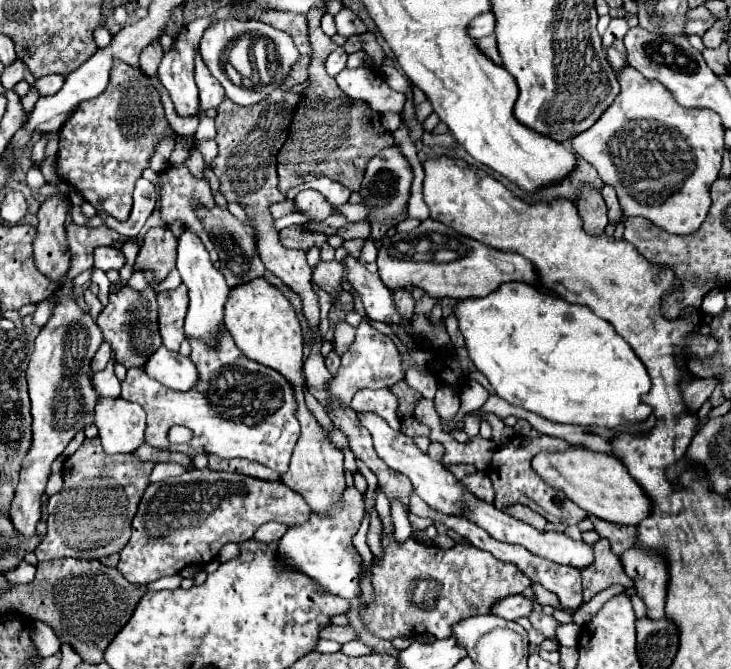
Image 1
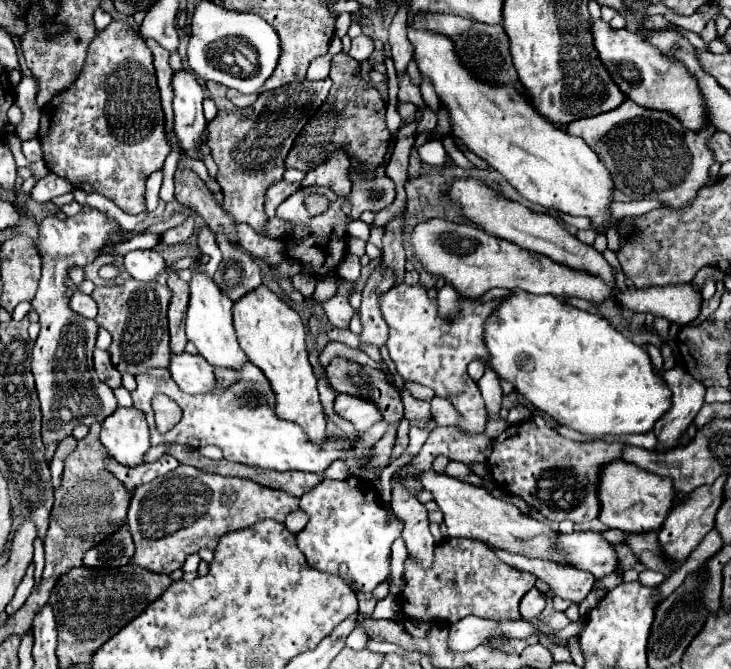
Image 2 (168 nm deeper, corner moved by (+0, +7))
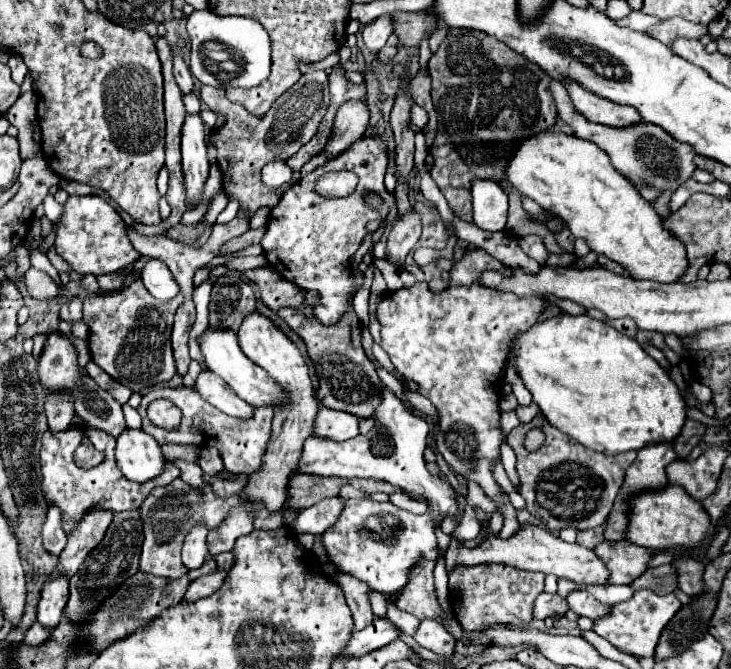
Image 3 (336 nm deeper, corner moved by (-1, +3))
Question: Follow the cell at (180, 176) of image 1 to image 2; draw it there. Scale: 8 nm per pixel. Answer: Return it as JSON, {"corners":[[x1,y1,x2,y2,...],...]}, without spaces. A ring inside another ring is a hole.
{"corners":[[207,226,197,228,197,246,199,246,199,250,203,254,209,256,209,262,205,264,205,272,209,272,209,276,213,276,217,266,219,266,219,262,221,262,221,252,219,252,219,248,215,244,213,232]]}

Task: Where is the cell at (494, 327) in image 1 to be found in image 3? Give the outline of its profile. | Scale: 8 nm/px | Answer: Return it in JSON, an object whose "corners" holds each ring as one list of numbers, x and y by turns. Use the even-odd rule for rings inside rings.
{"corners":[[558,314,534,324,514,344,516,366,542,414,582,446,602,454,672,442,686,420,686,404,666,370,642,346,602,320]]}

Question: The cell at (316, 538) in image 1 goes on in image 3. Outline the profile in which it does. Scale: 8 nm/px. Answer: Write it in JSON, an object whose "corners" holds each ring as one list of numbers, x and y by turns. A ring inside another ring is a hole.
{"corners":[[346,500,344,512,338,522,322,534,322,542,326,544,326,552,330,552,330,560,334,560,336,566,352,576,358,576,360,580,366,580,376,592,390,596,408,584,410,570,414,566,422,560,438,562,442,556,434,534,436,526,438,524,428,514,416,516,390,502],[368,520,378,524,370,526]]}

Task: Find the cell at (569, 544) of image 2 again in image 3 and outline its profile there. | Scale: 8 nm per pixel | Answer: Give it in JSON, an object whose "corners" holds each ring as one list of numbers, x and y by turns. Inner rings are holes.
{"corners":[[598,544,598,558,610,568,610,584,630,584,648,570,654,556,648,548,636,544]]}

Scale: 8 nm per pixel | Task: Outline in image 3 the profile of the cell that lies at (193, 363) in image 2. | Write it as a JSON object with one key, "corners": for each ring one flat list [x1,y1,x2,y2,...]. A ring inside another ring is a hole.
{"corners":[[200,372,196,380,196,392,232,418,248,420,254,414,254,406,246,404,246,400,242,400,220,376,214,376,212,372]]}

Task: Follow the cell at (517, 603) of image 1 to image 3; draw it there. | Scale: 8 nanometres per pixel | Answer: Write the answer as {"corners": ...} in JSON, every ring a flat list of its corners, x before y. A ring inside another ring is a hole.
{"corners":[[540,594,536,604,534,604,534,618,562,618,568,612,568,602,566,598,560,598,558,594]]}

